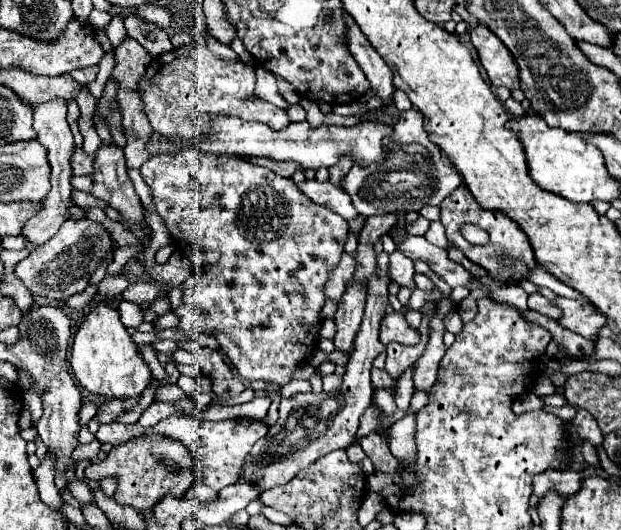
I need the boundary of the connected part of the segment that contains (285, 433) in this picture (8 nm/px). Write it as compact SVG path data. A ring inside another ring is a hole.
M382 252L376 255L376 261L378 272L368 279L366 311L362 317L362 327L358 331L356 351L354 351L354 355L350 355L342 385L338 387L338 391L328 393L328 395L294 393L292 397L282 399L276 425L272 425L268 429L268 433L252 447L250 459L246 461L246 467L242 469L240 477L254 481L260 487L260 491L272 489L274 485L288 483L298 471L306 469L318 457L322 457L334 449L346 449L354 443L360 415L372 403L372 393L374 393L374 387L370 383L372 359L386 349L378 339L378 327L380 327L382 317L386 315L388 285L392 281L388 276L389 255ZM316 411L320 411L320 413L314 415Z

